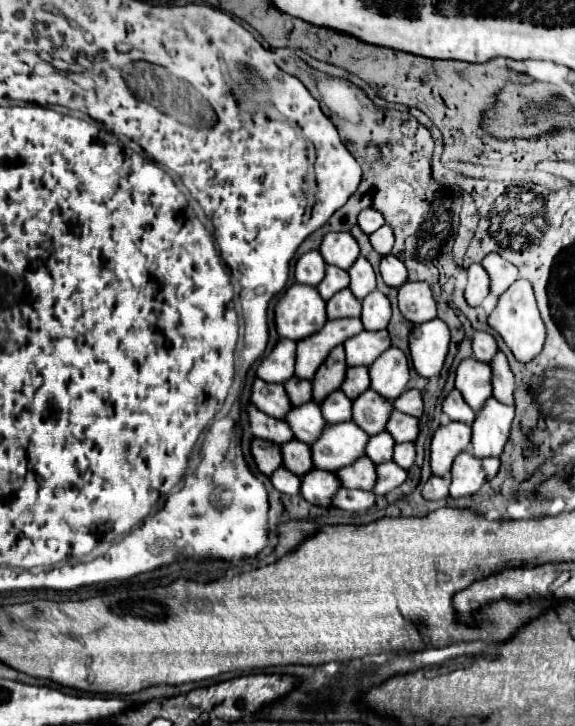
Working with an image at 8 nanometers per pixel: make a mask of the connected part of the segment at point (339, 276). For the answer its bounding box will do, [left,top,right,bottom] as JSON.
[317,265,349,301]

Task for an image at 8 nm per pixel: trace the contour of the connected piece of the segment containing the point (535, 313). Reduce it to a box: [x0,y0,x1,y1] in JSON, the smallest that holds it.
[489,279,545,363]

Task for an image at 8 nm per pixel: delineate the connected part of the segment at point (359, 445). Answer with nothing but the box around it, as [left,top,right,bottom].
[311,421,369,471]

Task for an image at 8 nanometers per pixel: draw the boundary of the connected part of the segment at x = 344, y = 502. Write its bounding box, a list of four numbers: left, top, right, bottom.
[331,489,375,511]

